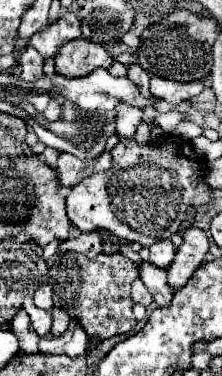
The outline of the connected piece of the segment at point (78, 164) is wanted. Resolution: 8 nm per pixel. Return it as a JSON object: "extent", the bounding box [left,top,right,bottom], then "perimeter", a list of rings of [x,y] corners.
{"extent":[58,153,112,187],"perimeter":[[[60,153],[58,157],[58,179],[66,187],[78,185],[82,179],[90,177],[92,173],[100,173],[104,169],[110,169],[112,155],[102,153],[98,159],[78,159],[68,153]]]}

